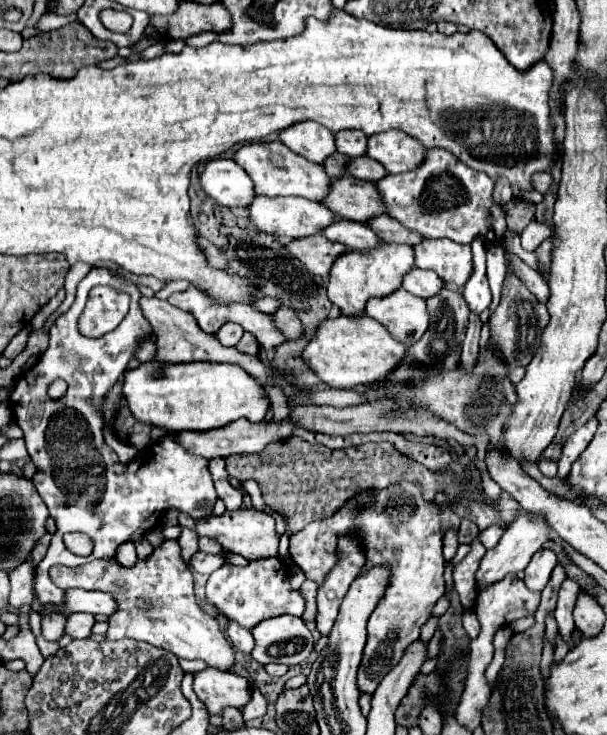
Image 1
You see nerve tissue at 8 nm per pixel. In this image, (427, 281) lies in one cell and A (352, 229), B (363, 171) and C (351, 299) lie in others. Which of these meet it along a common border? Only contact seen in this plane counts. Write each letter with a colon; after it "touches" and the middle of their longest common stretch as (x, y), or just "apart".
A: apart
B: apart
C: touches (403, 275)

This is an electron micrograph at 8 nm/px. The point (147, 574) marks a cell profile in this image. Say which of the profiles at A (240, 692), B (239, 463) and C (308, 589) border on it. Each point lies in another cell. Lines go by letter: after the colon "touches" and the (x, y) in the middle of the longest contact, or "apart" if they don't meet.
A: touches (219, 668)
B: apart
C: apart

